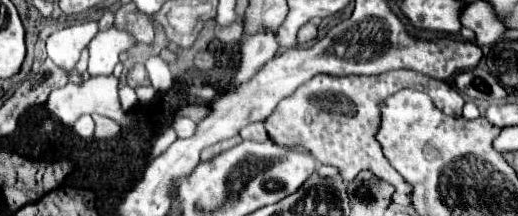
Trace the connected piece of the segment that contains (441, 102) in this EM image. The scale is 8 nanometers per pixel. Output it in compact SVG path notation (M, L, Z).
M409 69L389 71L383 75L317 75L277 105L277 109L267 117L265 129L271 141L275 141L277 145L289 149L301 145L319 163L335 165L345 181L351 181L359 171L369 169L379 179L395 185L399 193L411 195L411 185L405 183L405 179L391 167L391 163L383 155L383 149L379 147L379 141L375 139L381 119L379 103L401 89L417 89L427 93L433 99L435 107L451 117L459 117L465 103L463 97L447 81L439 81Z

